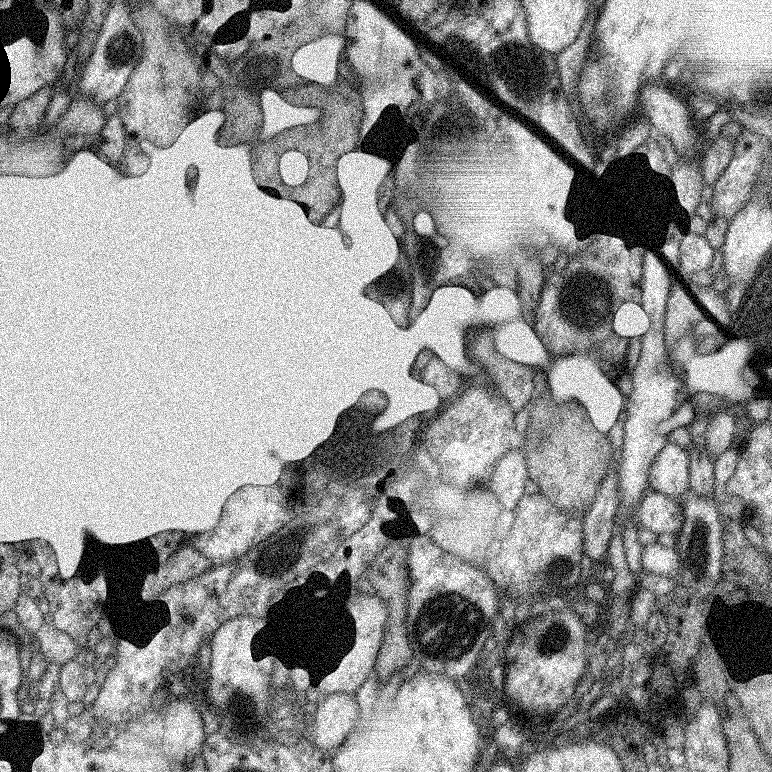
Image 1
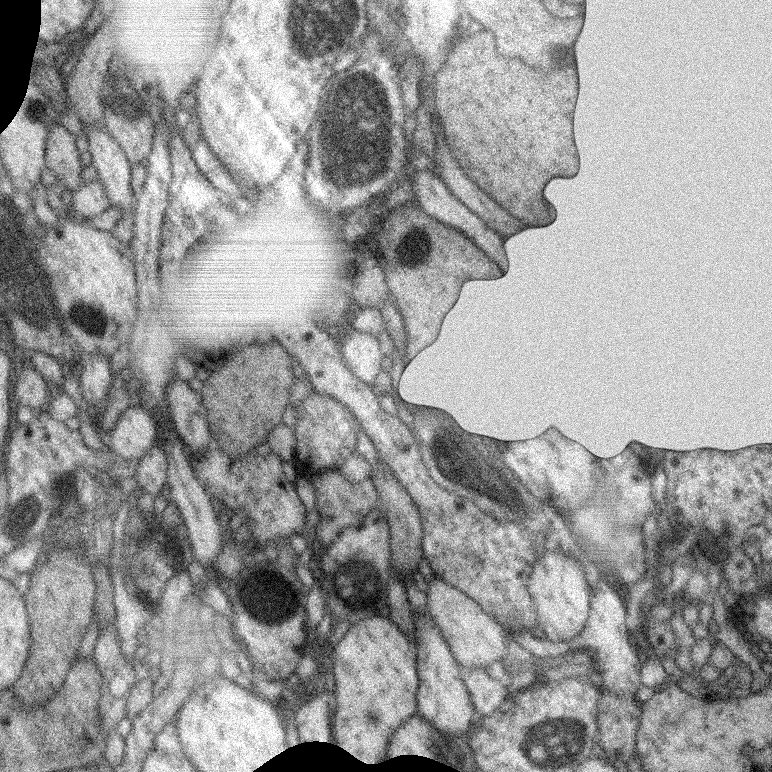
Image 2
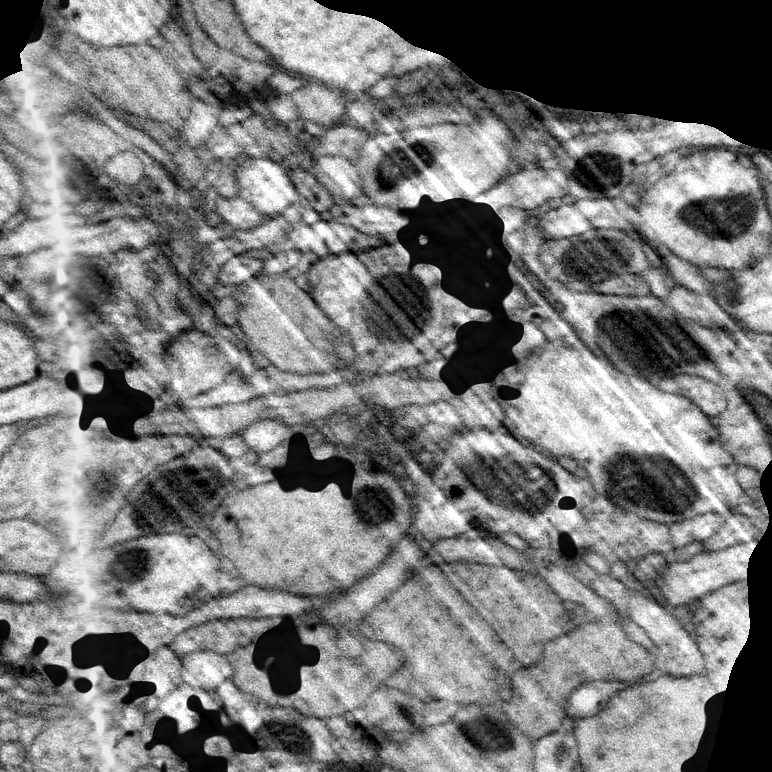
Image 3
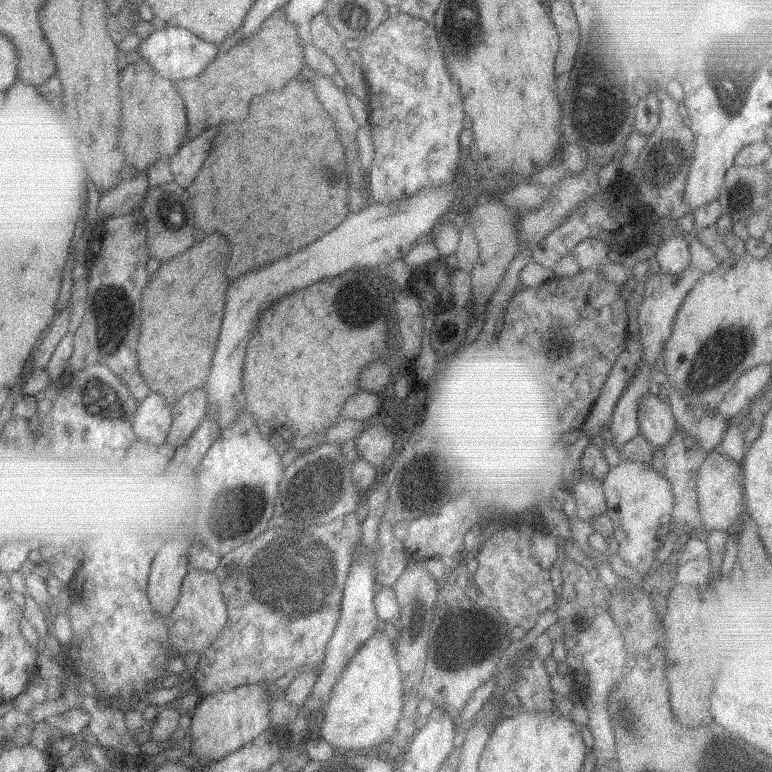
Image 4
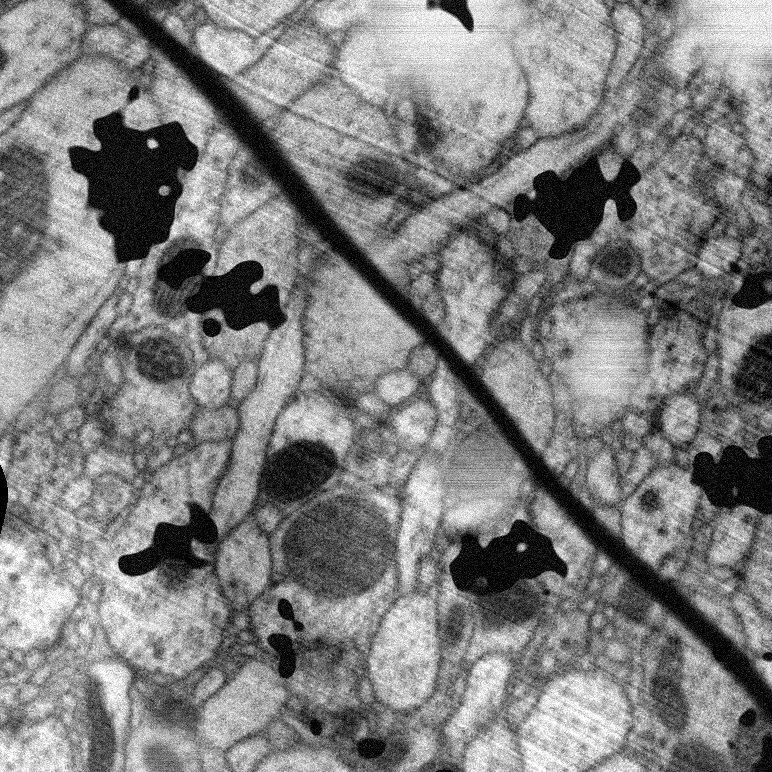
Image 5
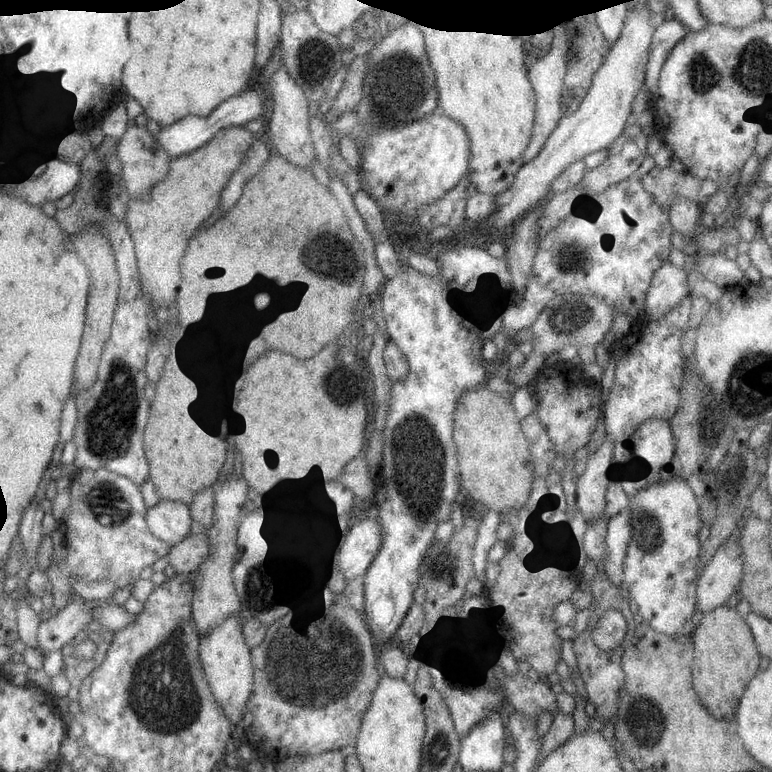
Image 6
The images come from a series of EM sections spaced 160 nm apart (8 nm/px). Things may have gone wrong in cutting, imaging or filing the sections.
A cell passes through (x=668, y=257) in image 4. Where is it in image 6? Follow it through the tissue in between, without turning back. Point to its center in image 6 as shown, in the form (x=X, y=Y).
(x=668, y=288)

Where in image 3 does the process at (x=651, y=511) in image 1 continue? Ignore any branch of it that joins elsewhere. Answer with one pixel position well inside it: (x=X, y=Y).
(x=237, y=213)

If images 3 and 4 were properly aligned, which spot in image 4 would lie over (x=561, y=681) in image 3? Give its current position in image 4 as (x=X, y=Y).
(x=250, y=73)

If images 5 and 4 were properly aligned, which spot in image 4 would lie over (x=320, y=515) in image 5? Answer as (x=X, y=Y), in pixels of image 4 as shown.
(x=272, y=546)

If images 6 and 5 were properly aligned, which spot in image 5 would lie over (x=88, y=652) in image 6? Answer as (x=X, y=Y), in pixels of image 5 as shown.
(x=106, y=514)

